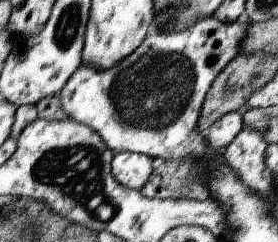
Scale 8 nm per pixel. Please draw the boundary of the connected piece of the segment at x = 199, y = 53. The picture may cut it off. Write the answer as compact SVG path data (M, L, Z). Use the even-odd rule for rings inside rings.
M208 18L197 23L194 27L188 28L183 32L150 32L148 37L133 51L124 61L112 66L109 70L97 70L93 66L83 64L71 75L71 78L65 83L58 95L62 111L76 123L85 125L93 129L107 145L107 148L114 154L122 152L136 152L147 155L148 157L159 158L161 161L173 160L184 156L204 156L206 152L207 139L196 129L200 112L205 102L207 93L213 84L213 81L219 76L219 73L238 55L246 50L245 39L247 30L247 20L238 19L233 23L225 24L217 19Z

